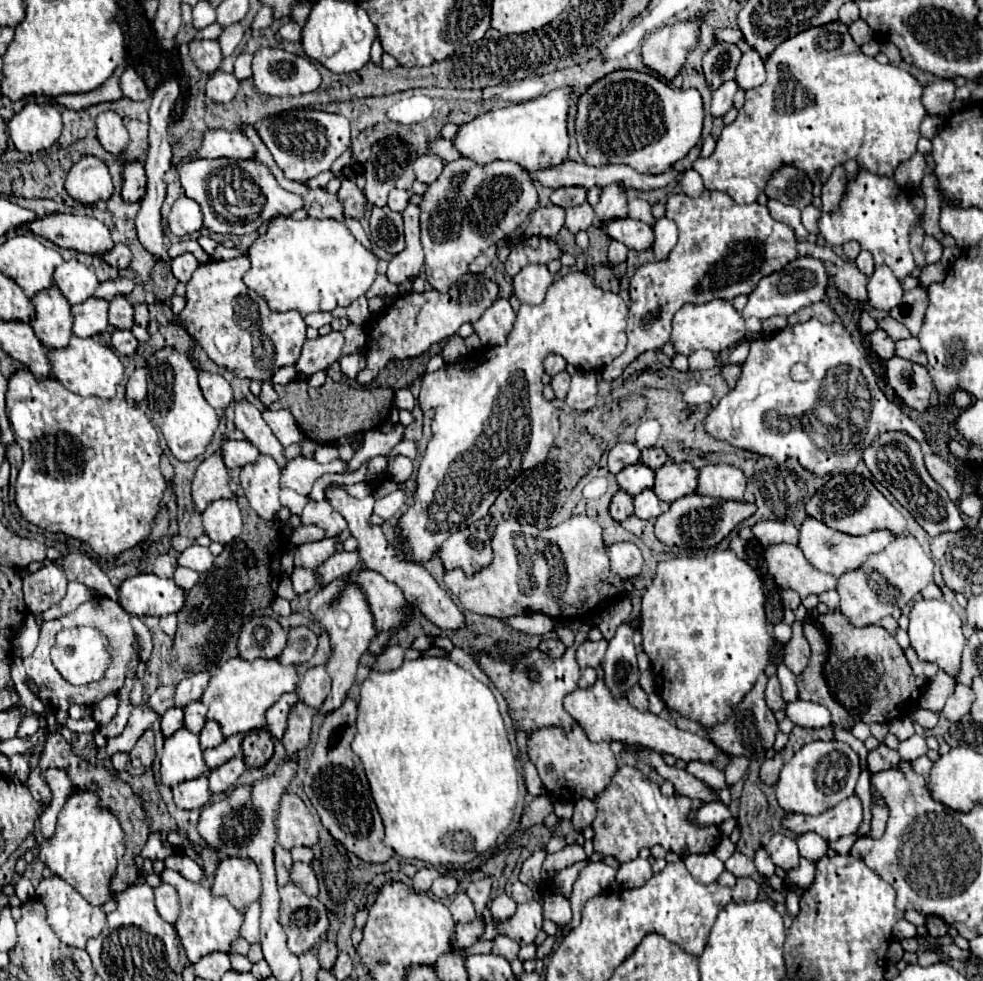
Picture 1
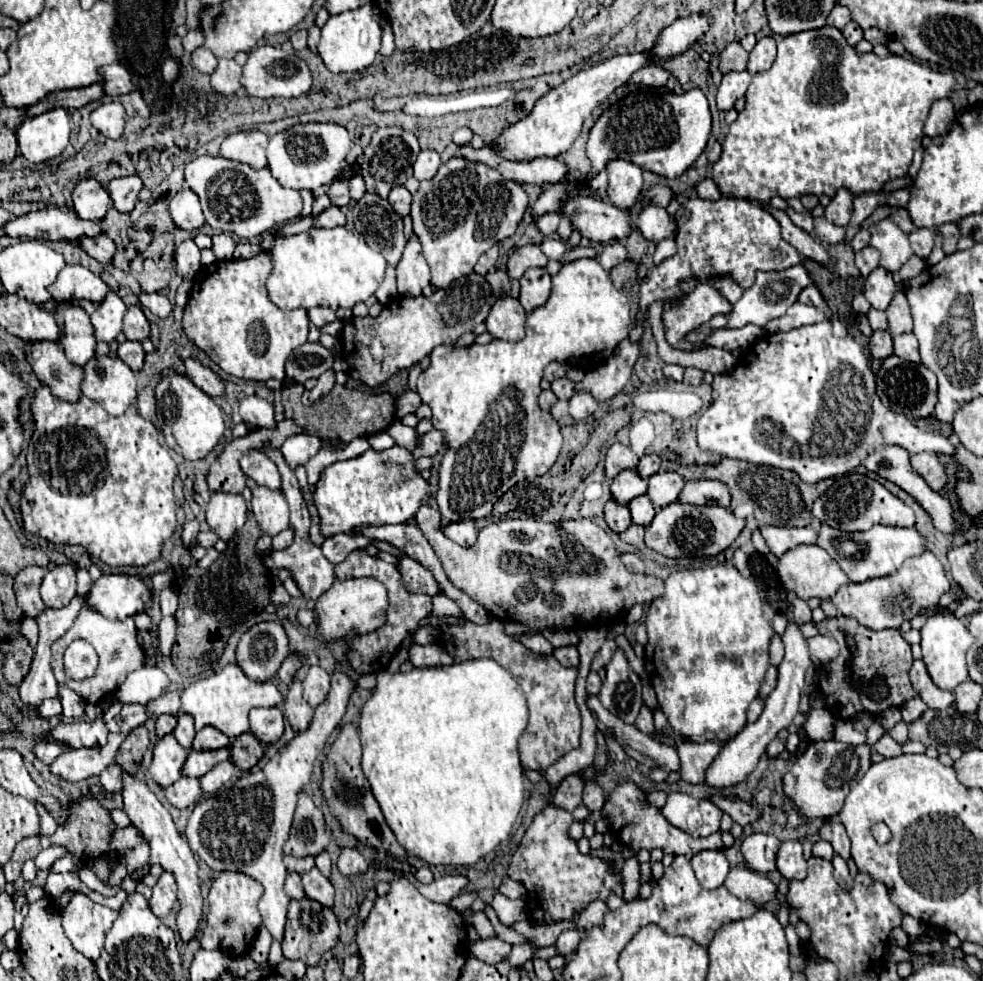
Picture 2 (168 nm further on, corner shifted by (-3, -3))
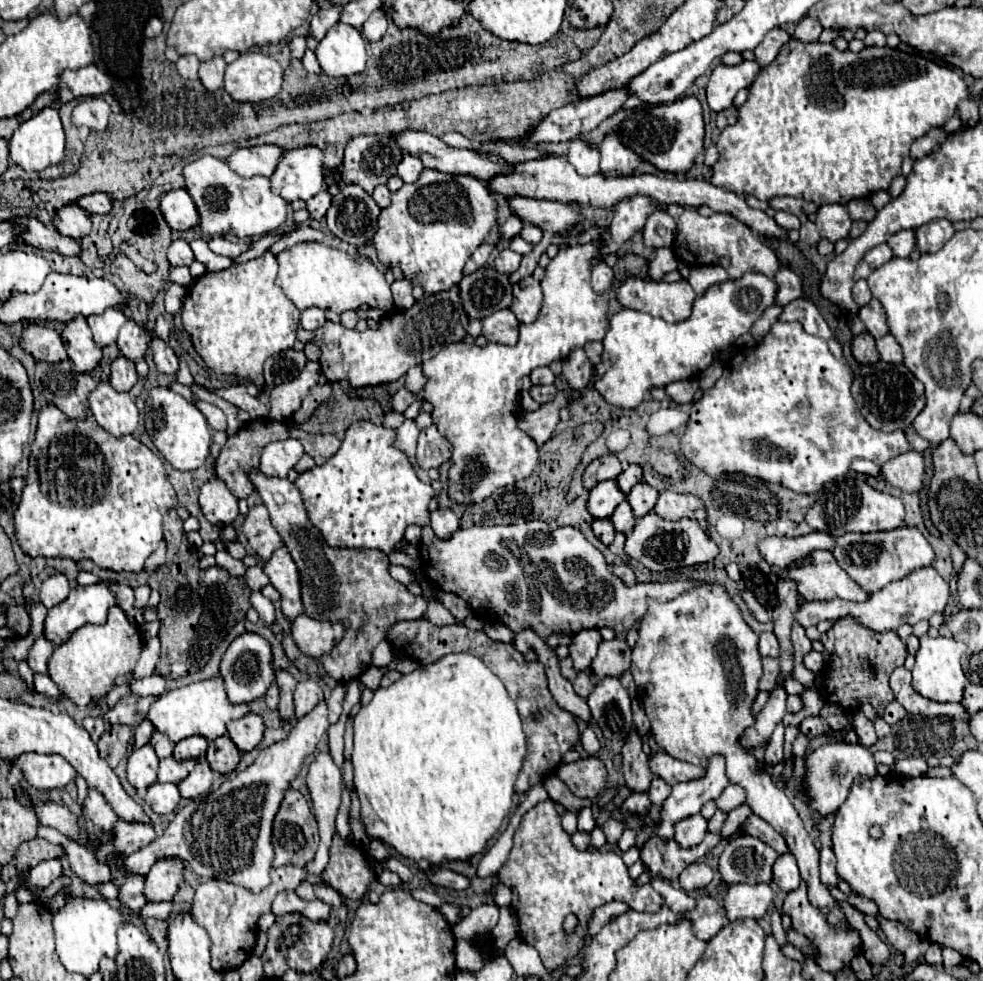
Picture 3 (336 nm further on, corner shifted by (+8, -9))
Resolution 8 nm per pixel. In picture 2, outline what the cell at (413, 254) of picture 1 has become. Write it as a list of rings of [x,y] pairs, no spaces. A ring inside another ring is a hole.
[[[413,234],[397,264],[397,290],[401,296],[419,296],[429,284],[429,264],[421,252],[421,244]]]

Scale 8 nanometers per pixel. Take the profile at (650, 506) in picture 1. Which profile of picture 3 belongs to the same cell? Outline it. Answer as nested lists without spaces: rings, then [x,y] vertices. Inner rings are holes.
[[[620,502],[614,510],[614,514],[610,516],[616,532],[622,532],[622,534],[628,534],[632,530],[632,526],[636,524],[636,518],[632,514],[632,508],[628,502]]]

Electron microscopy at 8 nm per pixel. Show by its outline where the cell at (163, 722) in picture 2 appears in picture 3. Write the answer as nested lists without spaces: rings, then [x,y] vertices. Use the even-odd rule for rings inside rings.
[[[148,720],[140,722],[140,724],[134,728],[134,746],[140,748],[140,746],[148,744],[148,738],[152,736],[152,732],[154,732],[152,722],[148,722]]]

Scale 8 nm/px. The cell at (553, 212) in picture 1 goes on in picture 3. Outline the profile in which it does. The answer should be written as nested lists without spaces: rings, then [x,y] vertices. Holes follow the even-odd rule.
[[[526,222],[524,228],[520,230],[520,236],[522,236],[526,242],[530,242],[530,244],[538,244],[538,242],[542,240],[542,230]]]

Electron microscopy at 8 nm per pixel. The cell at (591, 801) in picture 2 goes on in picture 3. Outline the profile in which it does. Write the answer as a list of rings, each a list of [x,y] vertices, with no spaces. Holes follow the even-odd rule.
[[[582,758],[558,768],[558,778],[580,798],[596,798],[606,784],[606,768],[600,758]]]

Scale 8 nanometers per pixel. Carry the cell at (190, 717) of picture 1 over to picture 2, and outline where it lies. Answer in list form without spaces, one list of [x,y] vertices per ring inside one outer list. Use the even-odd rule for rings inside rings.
[[[181,714],[177,720],[179,722],[177,722],[175,730],[173,730],[173,736],[179,740],[179,744],[191,746],[193,738],[195,738],[195,728],[193,728],[193,722],[195,720],[191,716],[187,716],[187,714]]]

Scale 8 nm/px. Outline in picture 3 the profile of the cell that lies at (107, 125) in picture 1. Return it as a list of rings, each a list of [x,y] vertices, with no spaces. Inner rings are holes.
[[[86,98],[76,104],[72,120],[76,126],[88,126],[90,130],[106,130],[110,116],[110,106],[102,98]]]

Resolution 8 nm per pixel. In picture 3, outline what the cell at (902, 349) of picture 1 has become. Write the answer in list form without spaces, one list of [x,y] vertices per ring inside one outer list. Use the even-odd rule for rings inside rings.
[[[886,334],[884,338],[878,338],[876,340],[876,348],[880,352],[880,358],[884,362],[890,362],[890,364],[900,364],[902,362],[902,350],[900,350],[900,344],[896,342],[896,338],[892,334]]]

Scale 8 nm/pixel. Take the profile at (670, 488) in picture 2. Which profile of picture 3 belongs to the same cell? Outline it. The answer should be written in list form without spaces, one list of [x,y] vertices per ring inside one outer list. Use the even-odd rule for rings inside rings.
[[[636,484],[632,490],[630,490],[630,494],[628,494],[628,504],[632,506],[632,512],[634,512],[634,516],[636,518],[642,518],[642,516],[646,516],[652,508],[654,508],[654,504],[656,504],[656,498],[658,498],[658,492],[652,488],[652,486],[648,486],[648,484]]]

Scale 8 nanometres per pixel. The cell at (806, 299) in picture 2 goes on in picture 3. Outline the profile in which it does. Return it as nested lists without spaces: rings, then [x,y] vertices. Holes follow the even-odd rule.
[[[780,266],[778,272],[774,274],[774,282],[778,286],[778,292],[776,292],[776,304],[778,306],[786,306],[788,302],[802,296],[802,282],[790,268]]]

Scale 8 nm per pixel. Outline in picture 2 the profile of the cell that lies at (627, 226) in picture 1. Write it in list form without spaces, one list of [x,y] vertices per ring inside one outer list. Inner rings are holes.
[[[579,194],[563,204],[563,214],[569,216],[581,236],[591,242],[601,244],[609,240],[623,240],[631,234],[629,216],[607,204],[607,200],[595,200],[593,196]]]

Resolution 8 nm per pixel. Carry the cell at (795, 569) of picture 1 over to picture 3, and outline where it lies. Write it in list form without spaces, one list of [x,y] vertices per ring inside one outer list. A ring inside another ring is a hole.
[[[816,550],[812,552],[816,562],[812,566],[802,566],[800,570],[792,570],[792,578],[800,582],[800,596],[808,602],[828,602],[834,598],[850,600],[850,602],[864,602],[870,598],[870,592],[862,590],[846,570],[842,570],[832,556],[832,552]]]

